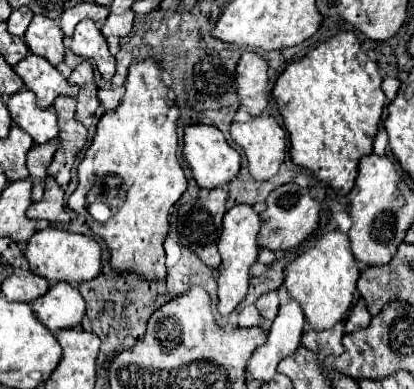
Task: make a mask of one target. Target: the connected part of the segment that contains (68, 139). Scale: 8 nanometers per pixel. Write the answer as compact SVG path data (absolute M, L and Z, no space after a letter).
M57 97L53 103L61 131L59 131L59 149L53 157L53 163L49 165L49 175L53 175L59 185L69 183L71 167L79 151L85 147L87 139L85 125L75 119L75 105L77 101L73 97Z

